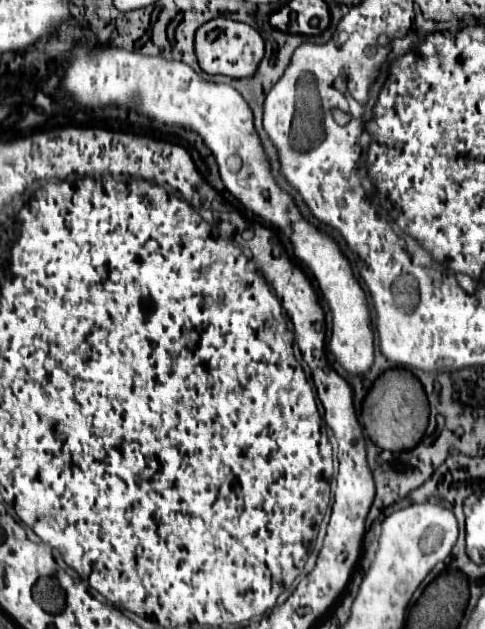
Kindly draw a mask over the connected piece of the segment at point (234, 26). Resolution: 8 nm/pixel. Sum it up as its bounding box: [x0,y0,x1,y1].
[195,18,263,78]

